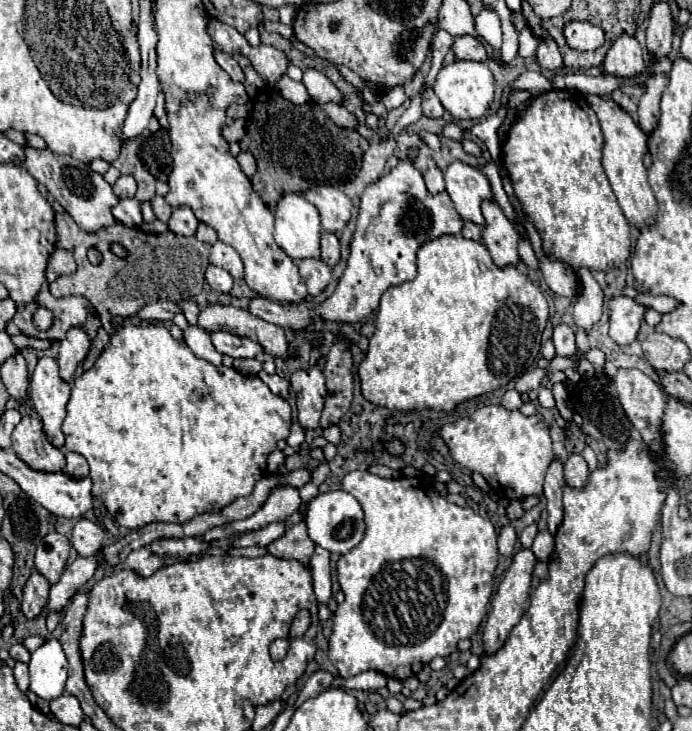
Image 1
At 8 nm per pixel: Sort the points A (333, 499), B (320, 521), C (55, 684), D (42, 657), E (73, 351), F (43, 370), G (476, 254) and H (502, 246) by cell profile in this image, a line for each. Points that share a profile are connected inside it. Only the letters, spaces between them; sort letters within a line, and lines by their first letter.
A B
C D
E
F
G
H

